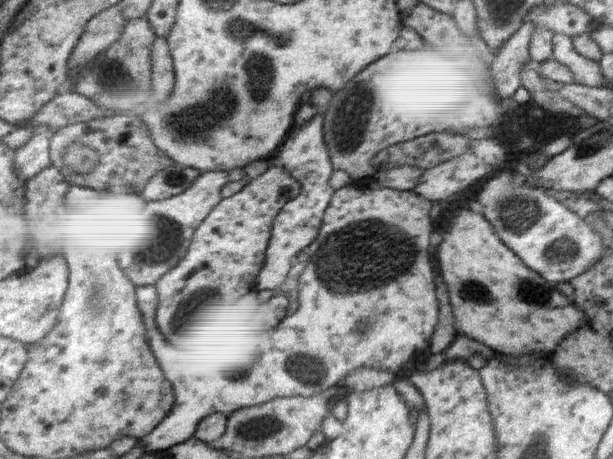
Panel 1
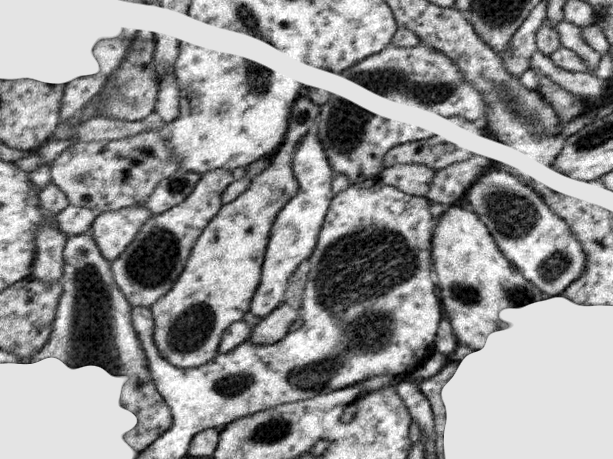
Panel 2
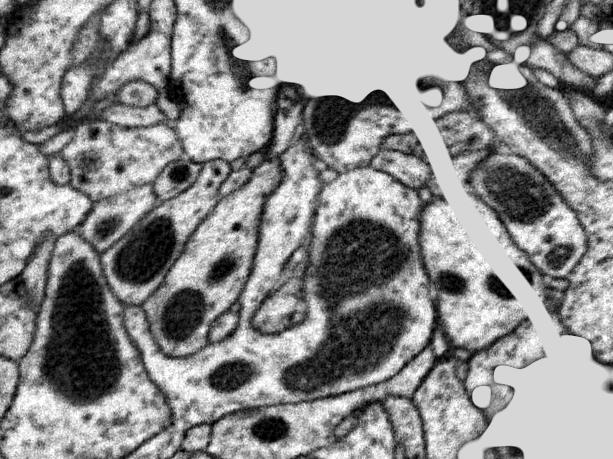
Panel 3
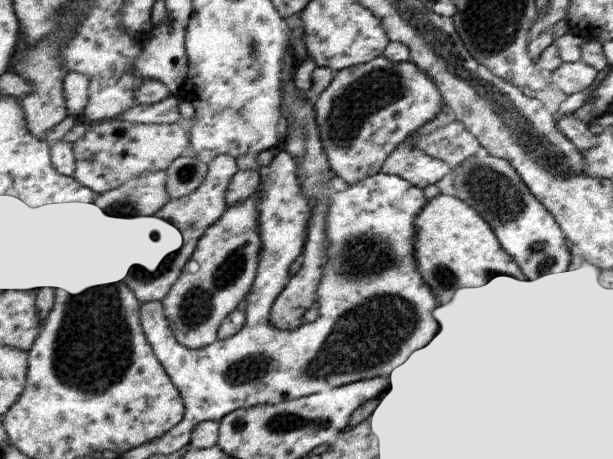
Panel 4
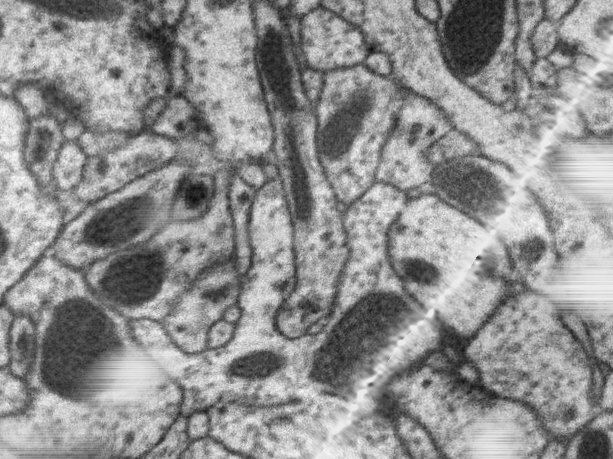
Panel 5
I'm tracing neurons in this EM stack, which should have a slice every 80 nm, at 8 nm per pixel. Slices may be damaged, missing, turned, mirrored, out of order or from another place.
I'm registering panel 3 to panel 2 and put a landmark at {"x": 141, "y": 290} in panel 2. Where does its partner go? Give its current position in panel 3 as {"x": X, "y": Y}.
{"x": 132, "y": 282}

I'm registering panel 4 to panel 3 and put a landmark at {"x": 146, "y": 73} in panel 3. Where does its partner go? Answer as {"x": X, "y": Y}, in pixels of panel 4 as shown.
{"x": 156, "y": 68}

